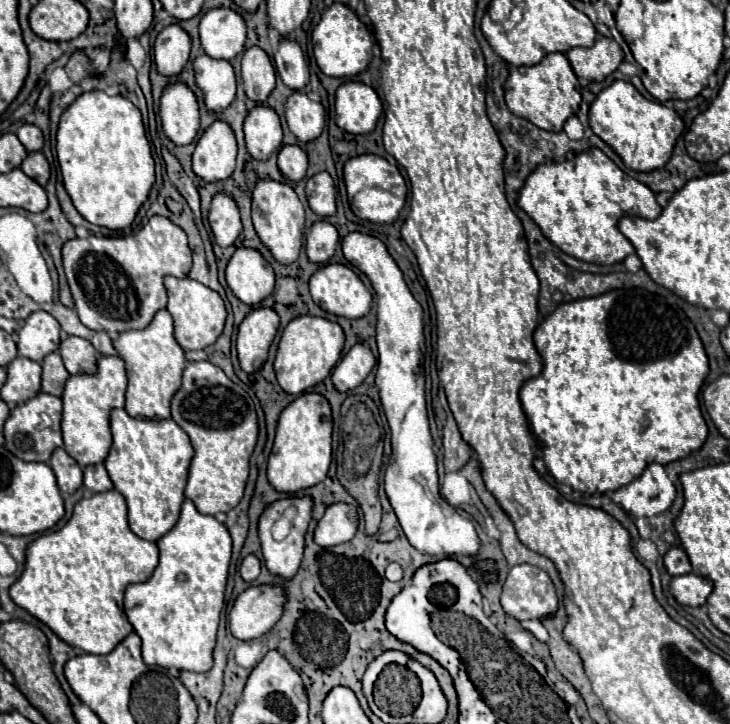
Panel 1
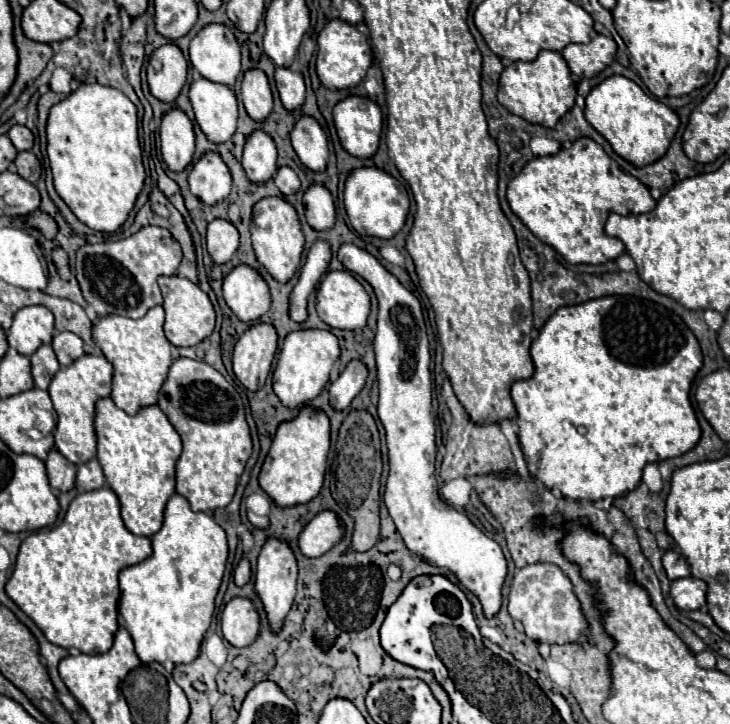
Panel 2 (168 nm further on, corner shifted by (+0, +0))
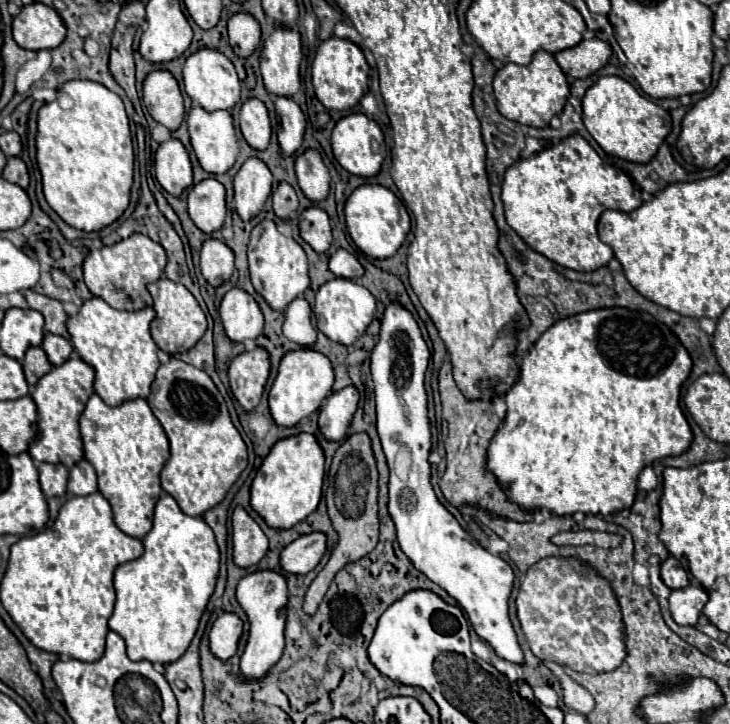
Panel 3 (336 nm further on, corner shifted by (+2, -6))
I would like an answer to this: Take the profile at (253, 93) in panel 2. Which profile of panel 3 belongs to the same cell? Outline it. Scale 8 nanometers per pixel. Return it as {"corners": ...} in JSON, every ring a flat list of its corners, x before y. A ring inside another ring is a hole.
{"corners":[[252,98,252,100,246,100,242,104,242,110,240,110,240,130,242,130,244,140,254,150,266,150,266,146,270,142,272,128,270,128,268,110,266,110,266,106,260,100]]}

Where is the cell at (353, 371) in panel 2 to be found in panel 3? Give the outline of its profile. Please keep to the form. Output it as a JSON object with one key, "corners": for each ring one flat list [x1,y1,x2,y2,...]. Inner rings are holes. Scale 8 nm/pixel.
{"corners":[[348,386,324,400,318,416,318,428,328,442,342,442,346,438,352,416,358,408,358,398,358,390]]}

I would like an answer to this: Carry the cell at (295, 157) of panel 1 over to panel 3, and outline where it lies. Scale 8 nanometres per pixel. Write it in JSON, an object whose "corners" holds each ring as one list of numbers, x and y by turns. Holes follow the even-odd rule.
{"corners":[[282,182,276,192,272,194,272,204,274,204,274,214,282,220,288,220,290,214,298,208,298,198,296,198,296,192,290,184]]}

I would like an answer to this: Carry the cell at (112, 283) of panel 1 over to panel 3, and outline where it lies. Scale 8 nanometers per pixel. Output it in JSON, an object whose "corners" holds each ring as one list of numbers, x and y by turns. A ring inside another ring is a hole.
{"corners":[[132,234,112,246,92,250,84,260,84,282,94,296,104,298,118,310,140,310,152,306,152,296,146,290,148,282,156,282,166,268,166,250,142,234]]}

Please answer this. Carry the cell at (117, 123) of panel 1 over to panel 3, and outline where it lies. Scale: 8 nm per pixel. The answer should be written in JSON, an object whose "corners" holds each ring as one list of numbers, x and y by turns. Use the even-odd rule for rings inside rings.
{"corners":[[70,80,56,90,56,100,38,112,36,160,50,208,78,230,102,230,118,220,130,202,134,148,122,100,106,86],[72,100,72,106,62,104]]}

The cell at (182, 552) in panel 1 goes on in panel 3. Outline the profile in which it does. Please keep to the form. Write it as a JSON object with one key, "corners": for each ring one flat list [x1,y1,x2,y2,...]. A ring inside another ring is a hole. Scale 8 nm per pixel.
{"corners":[[162,494,156,502,154,524,152,530,142,538,144,554,136,560,124,562,114,572,114,588,116,588,116,604,114,612,108,620,110,630,120,634,126,642,126,652,130,660,148,660,168,664,178,660,186,646,192,642,200,616,214,592,216,576,218,576,218,560,220,552,214,540,212,528,202,518,186,516,176,500,168,494]]}

